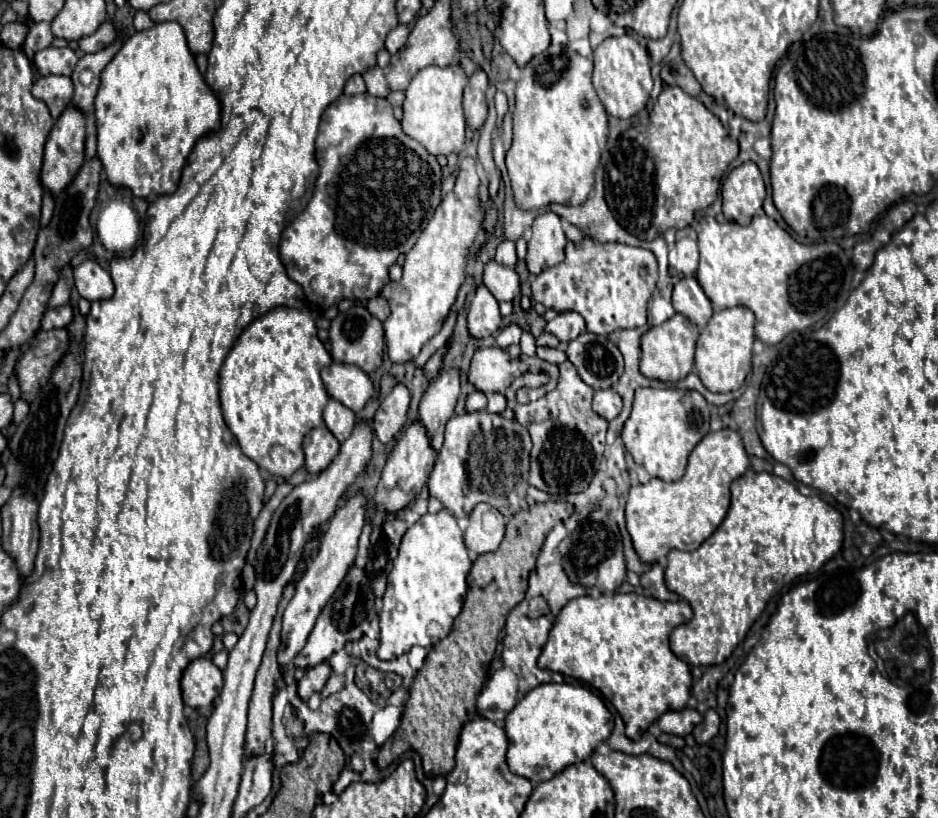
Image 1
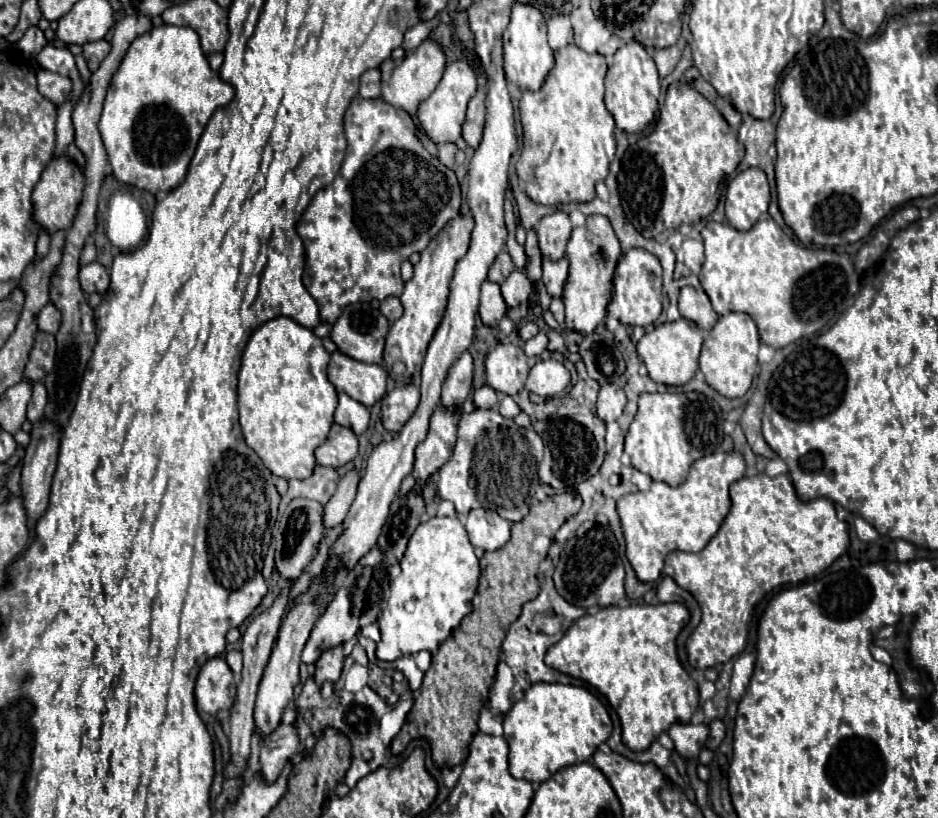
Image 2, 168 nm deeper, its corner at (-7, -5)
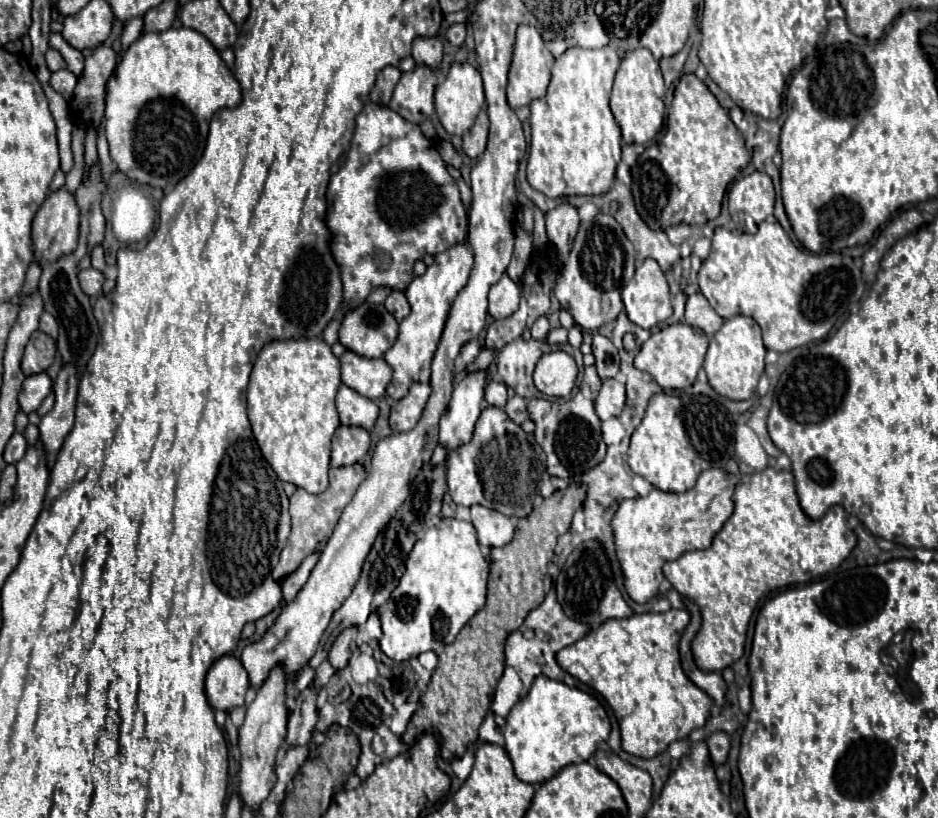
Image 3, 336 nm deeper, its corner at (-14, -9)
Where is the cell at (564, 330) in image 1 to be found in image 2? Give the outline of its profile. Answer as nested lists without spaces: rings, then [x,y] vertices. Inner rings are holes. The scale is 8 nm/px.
[[[587,216],[587,222],[579,228],[573,228],[573,234],[567,244],[567,260],[569,260],[569,276],[563,286],[563,302],[565,302],[565,324],[569,330],[577,330],[579,334],[591,334],[601,320],[607,316],[607,304],[613,296],[613,272],[623,256],[619,240],[611,228],[611,222],[601,216]]]

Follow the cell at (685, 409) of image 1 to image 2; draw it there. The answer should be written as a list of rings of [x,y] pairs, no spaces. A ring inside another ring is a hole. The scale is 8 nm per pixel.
[[[645,392],[639,396],[639,410],[635,414],[635,420],[631,422],[627,436],[625,436],[625,452],[631,458],[631,466],[641,470],[643,474],[651,476],[657,482],[665,482],[669,486],[679,486],[687,480],[689,468],[695,460],[713,454],[719,448],[719,440],[723,438],[723,410],[707,398],[705,394],[699,392]]]

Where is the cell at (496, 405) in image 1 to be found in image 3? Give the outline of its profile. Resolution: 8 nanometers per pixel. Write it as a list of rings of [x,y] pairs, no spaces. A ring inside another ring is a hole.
[[[510,396],[506,402],[504,412],[510,416],[510,420],[514,420],[516,424],[522,424],[524,420],[528,420],[528,412],[526,412],[526,400],[520,396]]]

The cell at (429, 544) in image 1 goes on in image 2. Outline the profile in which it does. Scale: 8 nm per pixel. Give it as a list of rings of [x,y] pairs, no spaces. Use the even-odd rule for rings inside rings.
[[[431,518],[413,532],[407,550],[401,560],[401,574],[391,582],[391,594],[389,600],[377,618],[381,640],[377,642],[377,658],[379,660],[397,660],[407,654],[417,654],[421,650],[433,652],[439,648],[441,642],[445,642],[451,632],[459,626],[463,616],[467,616],[473,606],[471,600],[475,596],[479,582],[479,558],[473,552],[473,546],[469,542],[465,526],[459,522],[459,518]]]

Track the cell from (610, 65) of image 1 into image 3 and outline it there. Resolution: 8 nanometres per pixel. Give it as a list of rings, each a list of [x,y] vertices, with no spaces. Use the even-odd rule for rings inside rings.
[[[638,48],[622,60],[616,72],[610,108],[618,126],[622,128],[622,138],[626,144],[644,144],[660,132],[664,122],[664,90],[666,88],[660,66],[646,48]]]

